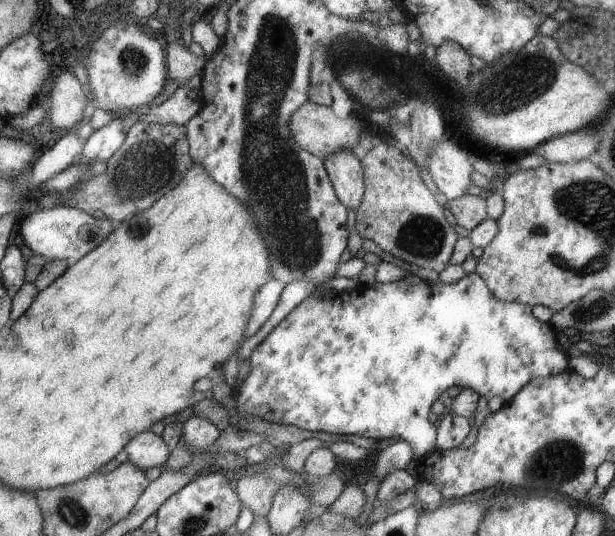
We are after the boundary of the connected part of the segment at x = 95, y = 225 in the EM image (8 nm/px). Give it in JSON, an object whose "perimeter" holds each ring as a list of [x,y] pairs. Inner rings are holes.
{"perimeter":[[[67,205],[40,209],[23,219],[20,226],[24,246],[49,261],[65,259],[69,266],[95,250],[113,232],[109,219],[96,219],[90,213]]]}

